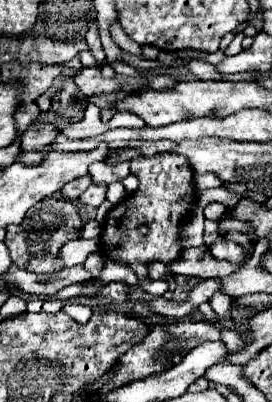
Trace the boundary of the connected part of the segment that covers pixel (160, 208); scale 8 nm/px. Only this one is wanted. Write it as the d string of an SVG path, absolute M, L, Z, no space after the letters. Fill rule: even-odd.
M156 154L152 158L134 158L130 164L130 170L140 180L140 186L122 202L112 206L106 214L100 234L100 252L104 258L120 260L130 266L136 272L138 280L150 280L150 262L158 260L170 264L180 256L180 228L192 218L192 208L196 206L198 192L192 186L194 172L188 160L180 154ZM138 224L148 224L150 232L146 236L140 236L136 232Z

